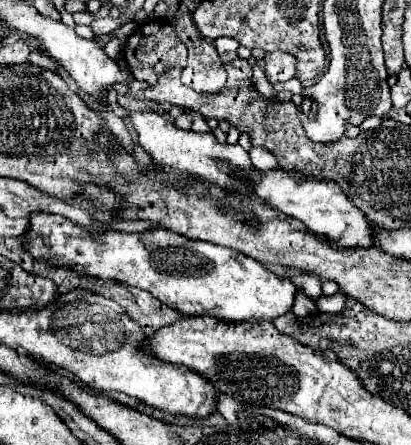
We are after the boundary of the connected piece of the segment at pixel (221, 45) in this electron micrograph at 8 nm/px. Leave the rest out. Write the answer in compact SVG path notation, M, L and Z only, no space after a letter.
M217 38L215 40L215 48L219 54L225 54L225 52L235 52L239 48L239 42L233 40L233 38Z

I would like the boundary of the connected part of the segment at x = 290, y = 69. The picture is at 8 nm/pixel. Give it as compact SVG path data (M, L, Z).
M267 52L263 62L269 82L287 82L295 76L295 56L287 52Z

